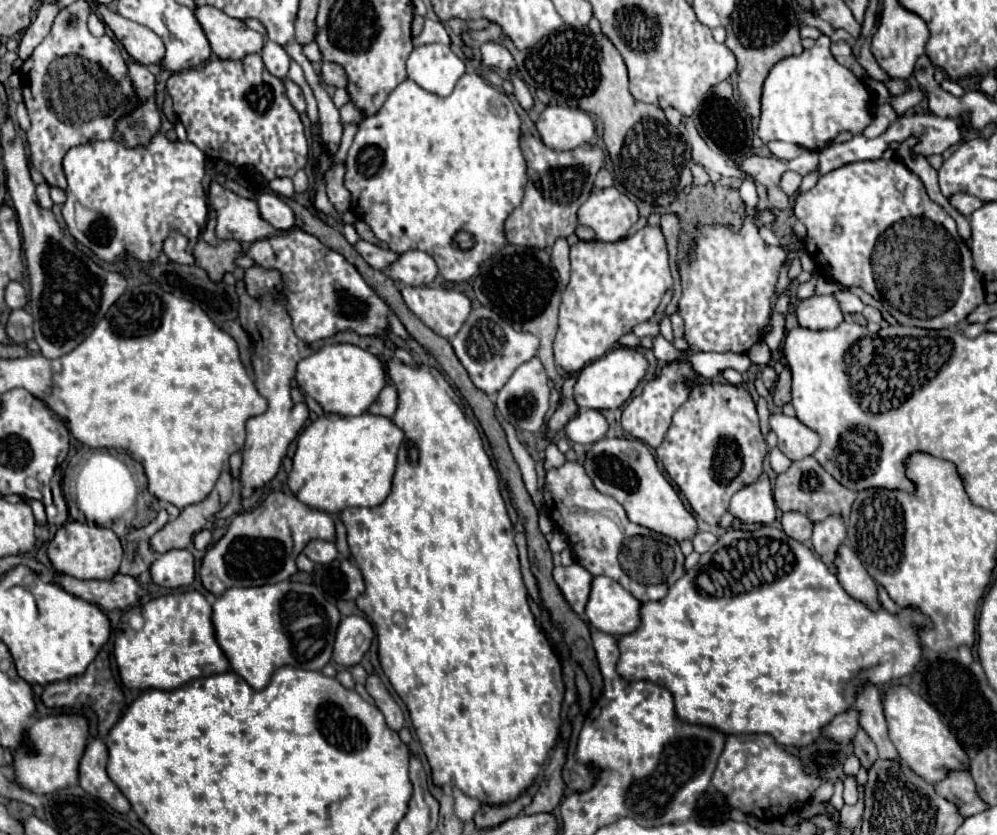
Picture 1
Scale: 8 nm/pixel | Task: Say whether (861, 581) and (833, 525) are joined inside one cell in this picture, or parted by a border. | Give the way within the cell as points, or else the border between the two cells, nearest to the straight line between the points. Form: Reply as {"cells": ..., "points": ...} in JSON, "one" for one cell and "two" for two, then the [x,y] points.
{"cells":"two","points":[[836,574],[836,566],[833,564],[833,558],[835,558],[836,556],[836,551],[838,550],[838,547],[841,544],[845,544],[847,542]]}

